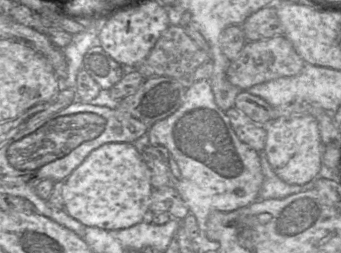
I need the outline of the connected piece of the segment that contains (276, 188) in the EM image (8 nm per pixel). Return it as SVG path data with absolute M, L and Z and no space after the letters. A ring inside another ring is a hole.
M265 151L259 152L263 183L257 199L282 199L295 193L300 193L315 188L315 180L303 185L292 185L281 180L272 169Z

